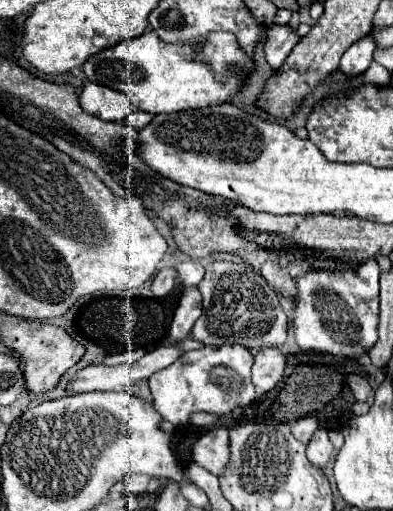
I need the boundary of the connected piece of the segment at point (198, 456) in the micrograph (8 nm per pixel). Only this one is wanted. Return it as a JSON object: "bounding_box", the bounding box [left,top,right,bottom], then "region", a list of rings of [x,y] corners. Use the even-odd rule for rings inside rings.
{"bounding_box":[193,429,229,475],"region":[[[213,429],[193,445],[193,461],[213,475],[221,475],[229,463],[229,431]]]}

